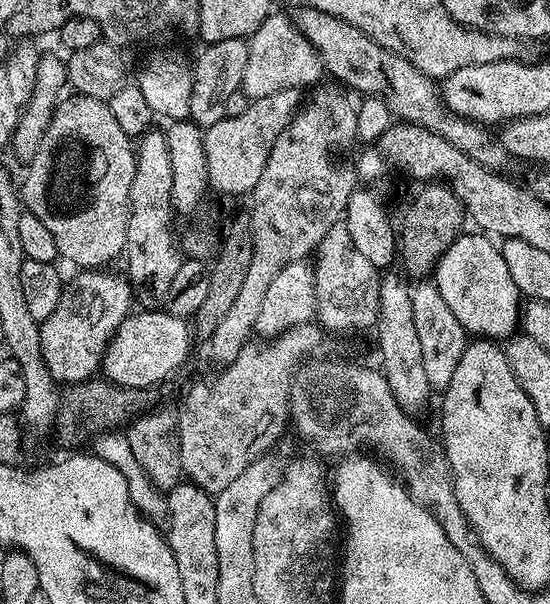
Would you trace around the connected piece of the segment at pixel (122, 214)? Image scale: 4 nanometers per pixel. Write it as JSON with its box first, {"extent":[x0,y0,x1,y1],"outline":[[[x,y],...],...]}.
{"extent":[19,94,137,269],"outline":[[[74,94],[73,99],[58,102],[54,113],[53,120],[47,125],[47,133],[43,137],[43,141],[39,145],[39,149],[33,158],[28,160],[27,167],[29,172],[25,175],[25,184],[22,182],[19,187],[19,194],[24,210],[28,214],[39,217],[39,221],[43,221],[43,225],[47,225],[47,230],[51,232],[51,237],[55,237],[55,245],[57,246],[58,256],[62,260],[66,259],[69,263],[74,263],[77,269],[101,269],[109,263],[113,258],[120,256],[125,249],[127,241],[127,221],[129,220],[129,198],[131,197],[131,181],[135,181],[135,169],[137,168],[137,152],[135,150],[134,140],[127,134],[123,133],[123,129],[119,129],[119,125],[115,122],[114,115],[111,114],[108,102],[92,99],[86,95]]]}

